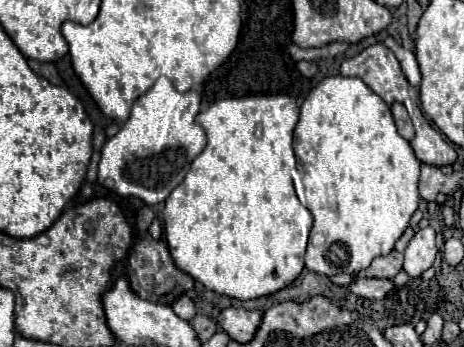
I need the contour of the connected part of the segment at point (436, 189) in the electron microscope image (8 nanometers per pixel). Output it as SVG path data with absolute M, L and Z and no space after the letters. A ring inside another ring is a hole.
M422 164L420 174L420 196L426 202L436 202L436 196L442 192L442 172L436 170L436 166Z

